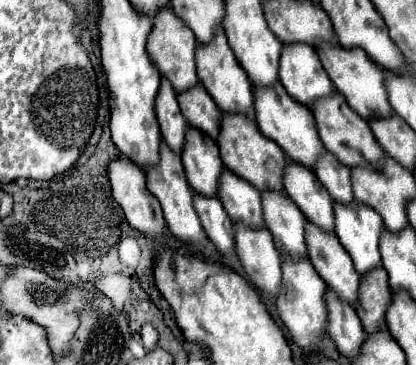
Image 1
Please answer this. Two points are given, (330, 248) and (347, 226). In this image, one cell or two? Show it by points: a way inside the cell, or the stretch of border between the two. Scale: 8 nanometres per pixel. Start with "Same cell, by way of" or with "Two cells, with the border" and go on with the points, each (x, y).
Two cells, with the border (336, 233), (337, 240), (340, 240), (342, 247), (346, 249), (348, 255), (352, 258), (354, 269), (358, 272), (358, 275), (361, 276)

